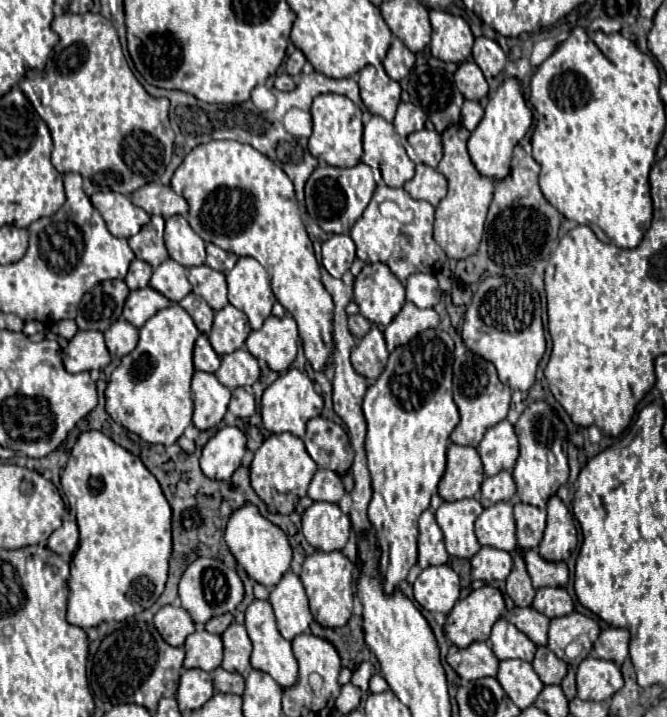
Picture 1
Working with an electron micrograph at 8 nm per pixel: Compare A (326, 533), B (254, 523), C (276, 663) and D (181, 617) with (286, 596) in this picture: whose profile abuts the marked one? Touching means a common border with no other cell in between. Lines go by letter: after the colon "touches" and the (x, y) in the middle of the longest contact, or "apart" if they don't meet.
A: apart
B: touches (281, 577)
C: touches (276, 622)
D: apart

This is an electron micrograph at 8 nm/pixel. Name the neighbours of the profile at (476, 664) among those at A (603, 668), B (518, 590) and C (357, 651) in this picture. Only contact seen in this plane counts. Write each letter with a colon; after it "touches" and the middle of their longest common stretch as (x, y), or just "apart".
A: apart
B: apart
C: apart

